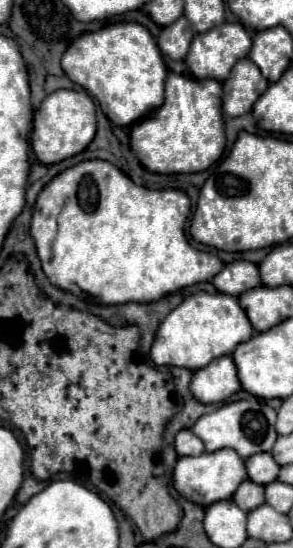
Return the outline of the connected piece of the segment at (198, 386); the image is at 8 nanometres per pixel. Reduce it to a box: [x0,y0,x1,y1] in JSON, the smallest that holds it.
[190,356,240,404]

